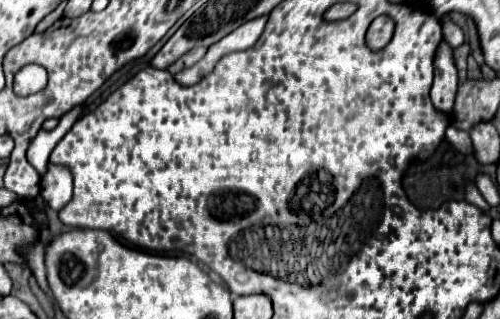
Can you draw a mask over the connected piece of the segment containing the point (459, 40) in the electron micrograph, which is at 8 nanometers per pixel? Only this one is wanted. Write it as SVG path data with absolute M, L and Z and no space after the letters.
M447 23L445 29L443 29L443 33L445 33L445 39L447 39L447 43L449 43L451 47L459 47L459 45L463 45L463 41L465 41L463 31L461 31L457 25L453 25L453 23Z

